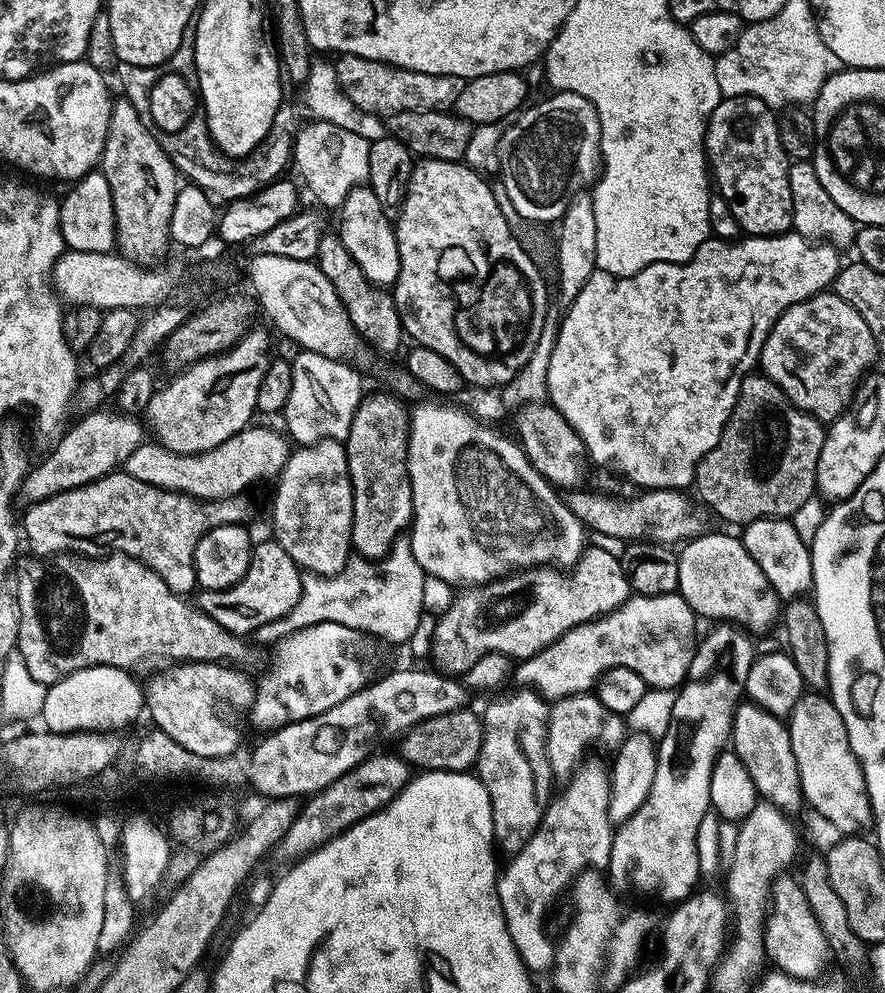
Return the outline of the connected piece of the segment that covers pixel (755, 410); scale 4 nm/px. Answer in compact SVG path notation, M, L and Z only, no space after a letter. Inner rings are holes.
M763 374L745 376L738 390L738 398L722 434L718 438L718 446L710 450L698 462L694 492L708 508L713 508L724 520L743 526L755 520L764 520L768 516L777 518L795 517L795 512L817 491L816 471L818 458L822 454L826 428L819 420L795 408L782 394L782 390Z

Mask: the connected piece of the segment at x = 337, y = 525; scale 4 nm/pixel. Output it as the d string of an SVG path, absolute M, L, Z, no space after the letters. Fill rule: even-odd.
M323 440L317 444L297 447L289 455L276 484L276 497L272 500L272 528L276 543L290 554L290 558L305 573L313 576L336 576L350 559L352 546L352 519L354 518L354 494L348 469L348 455L338 440Z

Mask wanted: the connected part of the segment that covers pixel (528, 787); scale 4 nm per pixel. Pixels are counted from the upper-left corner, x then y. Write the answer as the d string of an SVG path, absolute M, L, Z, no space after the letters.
M516 690L506 700L498 700L482 712L484 737L480 753L474 765L475 775L480 777L482 786L486 786L486 794L490 796L492 807L492 838L497 849L507 854L520 852L531 836L536 833L544 810L550 803L553 791L554 773L548 761L548 714L549 701L531 690Z

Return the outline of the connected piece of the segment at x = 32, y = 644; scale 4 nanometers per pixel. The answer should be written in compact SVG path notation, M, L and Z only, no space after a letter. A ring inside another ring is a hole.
M56 554L51 557L47 562L40 562L44 564L32 564L28 568L28 577L25 578L24 584L25 588L21 587L18 592L19 601L20 601L20 625L18 626L18 642L16 643L17 649L22 654L22 662L26 662L26 670L30 670L30 675L34 678L38 678L38 682L42 682L46 685L54 685L57 684L62 678L66 678L70 674L74 674L78 670L82 670L83 668L93 668L94 666L98 666L99 664L105 664L106 666L110 666L111 668L122 668L125 670L131 669L133 666L131 664L136 664L139 660L144 660L147 656L169 656L169 661L172 662L236 662L232 660L236 660L240 656L240 651L243 650L244 644L240 641L241 637L234 632L228 632L222 626L218 626L216 622L209 616L204 615L198 608L194 607L191 603L188 604L183 595L179 592L172 592L170 590L170 586L166 586L166 582L163 580L161 576L159 576L154 570L150 570L147 568L143 562L140 560L135 560L133 556L125 556L123 554L108 554L105 560L91 560L91 555L88 554Z

